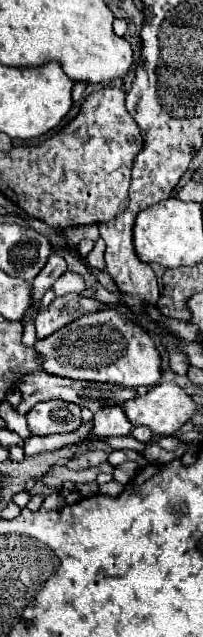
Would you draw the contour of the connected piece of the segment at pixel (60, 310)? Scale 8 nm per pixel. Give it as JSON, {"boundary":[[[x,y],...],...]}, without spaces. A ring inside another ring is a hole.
{"boundary":[[[78,293],[56,297],[46,309],[38,311],[38,315],[34,319],[36,337],[44,339],[44,337],[52,335],[54,331],[62,329],[64,325],[72,323],[74,319],[78,319],[78,317],[90,313],[90,311],[100,311],[104,307],[108,307],[108,305],[100,303],[98,299],[82,297]]]}

